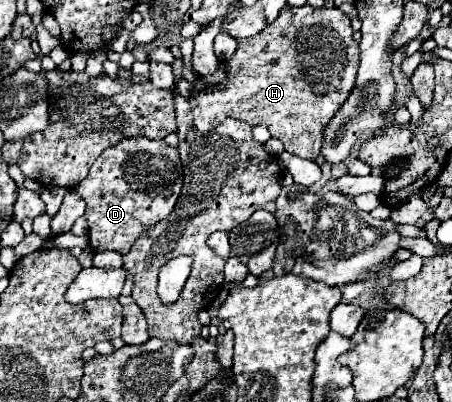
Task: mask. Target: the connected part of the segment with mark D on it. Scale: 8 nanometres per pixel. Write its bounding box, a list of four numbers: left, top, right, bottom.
[75,136,181,254]

